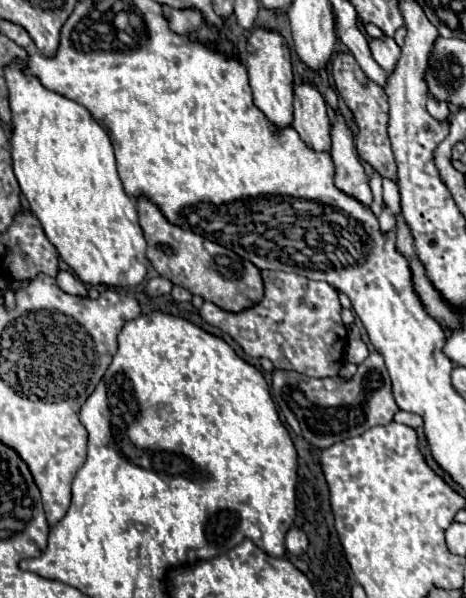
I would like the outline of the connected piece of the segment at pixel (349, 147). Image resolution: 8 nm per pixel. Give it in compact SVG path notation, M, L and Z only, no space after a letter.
M337 113L337 121L333 123L333 129L331 129L331 139L333 139L331 159L335 165L335 185L349 197L353 197L359 203L369 207L373 201L369 177L355 151L351 131L339 113Z

